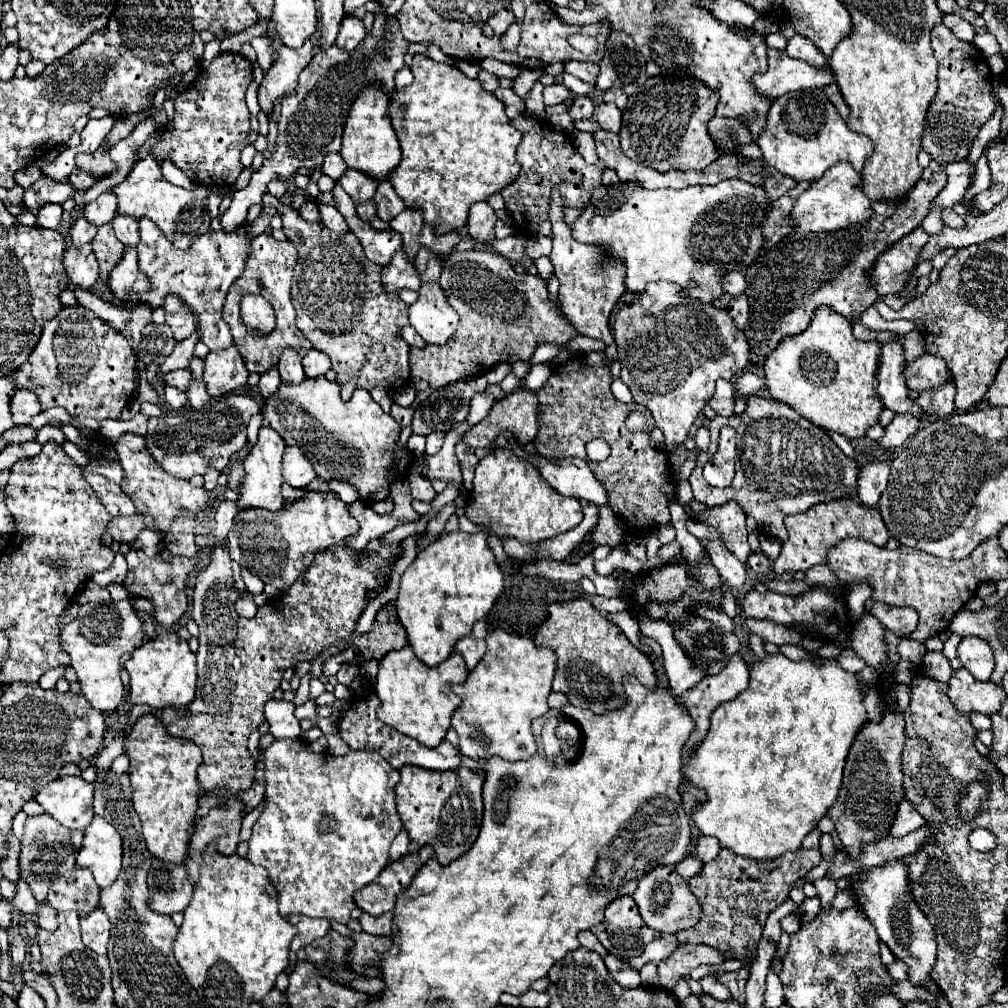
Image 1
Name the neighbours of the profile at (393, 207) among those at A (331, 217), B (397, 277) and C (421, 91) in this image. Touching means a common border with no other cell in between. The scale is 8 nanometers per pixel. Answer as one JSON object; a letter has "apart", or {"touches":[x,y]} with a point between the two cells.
{"A":"apart","B":"apart","C":{"touches":[396,192]}}

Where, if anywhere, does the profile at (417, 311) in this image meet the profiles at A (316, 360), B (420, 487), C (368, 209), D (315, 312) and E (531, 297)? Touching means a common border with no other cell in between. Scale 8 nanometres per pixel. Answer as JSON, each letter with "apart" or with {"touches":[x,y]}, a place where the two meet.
{"A":"apart","B":"apart","C":"apart","D":{"touches":[407,315]},"E":{"touches":[456,313]}}

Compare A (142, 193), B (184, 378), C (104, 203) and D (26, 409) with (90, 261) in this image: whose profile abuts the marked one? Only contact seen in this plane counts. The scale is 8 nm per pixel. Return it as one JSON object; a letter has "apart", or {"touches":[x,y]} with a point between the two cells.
{"A":"apart","B":"apart","C":"apart","D":"apart"}

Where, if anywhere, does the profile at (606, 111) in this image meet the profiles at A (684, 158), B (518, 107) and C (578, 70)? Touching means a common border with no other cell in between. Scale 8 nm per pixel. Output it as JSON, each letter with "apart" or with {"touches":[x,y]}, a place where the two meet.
{"A":{"touches":[621,122]},"B":"apart","C":"apart"}

